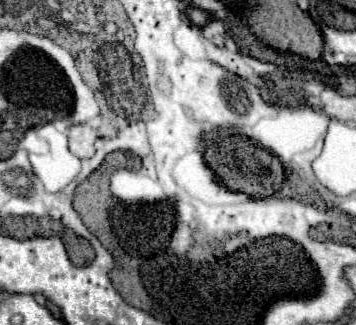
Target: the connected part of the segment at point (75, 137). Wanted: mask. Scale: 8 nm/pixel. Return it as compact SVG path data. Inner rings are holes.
M74 124L70 128L68 140L70 140L70 152L78 158L90 158L94 154L94 140L96 130L90 124Z

